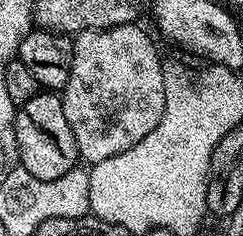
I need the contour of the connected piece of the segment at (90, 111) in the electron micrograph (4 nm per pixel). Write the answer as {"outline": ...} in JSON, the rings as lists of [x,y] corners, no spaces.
{"outline":[[[139,26],[85,29],[72,38],[71,75],[60,99],[82,162],[111,159],[111,155],[135,147],[139,139],[155,131],[163,115],[166,70],[161,69],[161,57],[152,39]]]}

